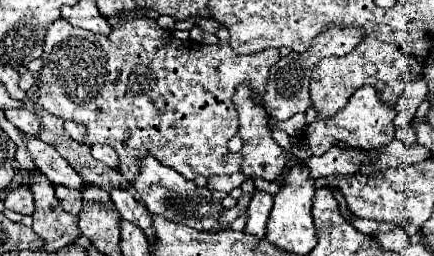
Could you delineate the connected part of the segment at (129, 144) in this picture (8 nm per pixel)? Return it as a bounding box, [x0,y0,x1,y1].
[35,17,279,183]

